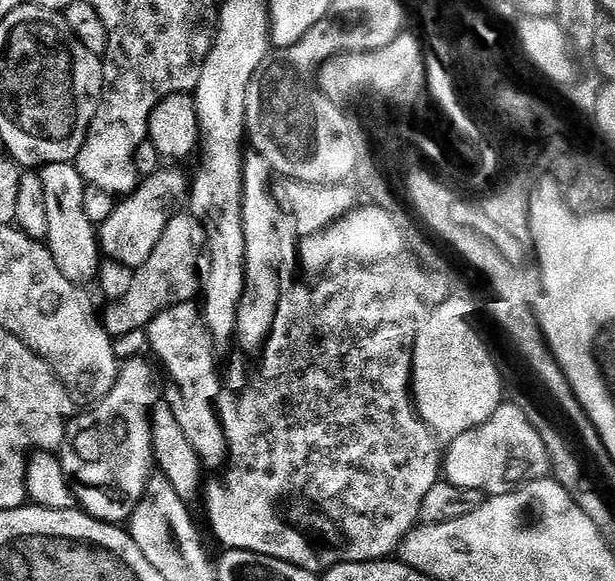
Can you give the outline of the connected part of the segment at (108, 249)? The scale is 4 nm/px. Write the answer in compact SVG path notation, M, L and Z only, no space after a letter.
M159 175L145 177L131 196L117 203L110 218L99 227L99 251L109 261L135 270L144 265L150 254L154 254L154 246L158 244L158 239L162 238L162 231L165 230L170 219L168 212L148 210L148 204L156 204L157 200L164 197L162 182L163 179Z

